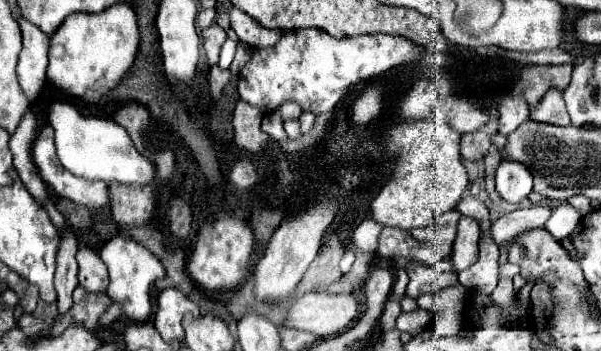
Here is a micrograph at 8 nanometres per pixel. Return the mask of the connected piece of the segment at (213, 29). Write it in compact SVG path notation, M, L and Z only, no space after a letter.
M213 23L211 27L203 29L201 35L203 35L203 47L205 47L205 53L207 53L207 59L209 59L211 65L215 65L219 61L219 49L221 49L223 41L227 39L227 33L225 33L223 27Z

